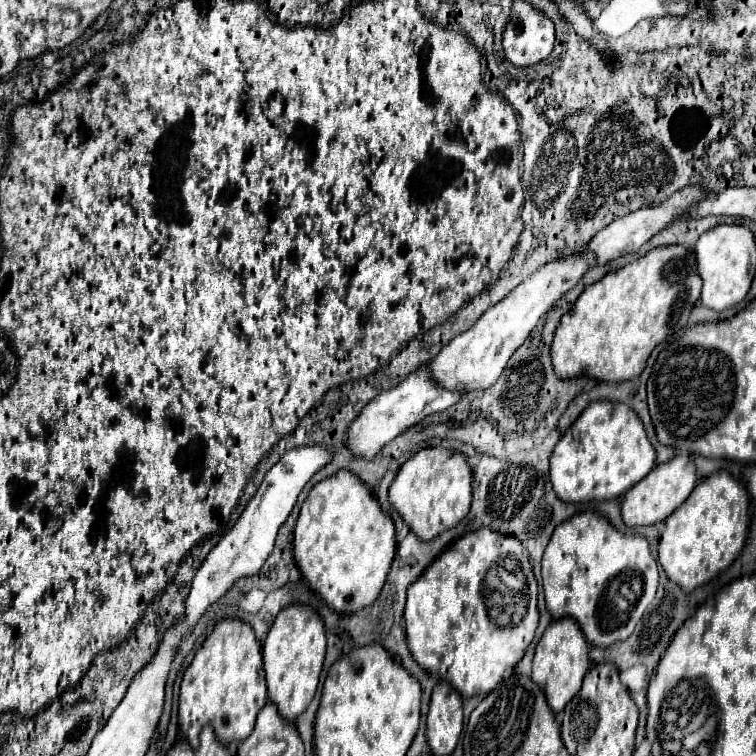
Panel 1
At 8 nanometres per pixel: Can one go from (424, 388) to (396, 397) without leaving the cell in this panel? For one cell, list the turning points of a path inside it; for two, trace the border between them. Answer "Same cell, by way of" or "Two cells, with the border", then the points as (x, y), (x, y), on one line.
Same cell, by way of (404, 391)

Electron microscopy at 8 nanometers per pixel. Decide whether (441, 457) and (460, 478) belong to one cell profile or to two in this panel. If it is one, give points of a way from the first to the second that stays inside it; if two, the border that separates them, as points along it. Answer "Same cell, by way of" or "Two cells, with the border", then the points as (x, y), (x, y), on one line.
Same cell, by way of (443, 469)

